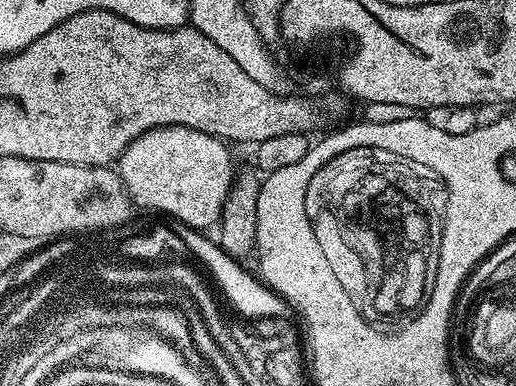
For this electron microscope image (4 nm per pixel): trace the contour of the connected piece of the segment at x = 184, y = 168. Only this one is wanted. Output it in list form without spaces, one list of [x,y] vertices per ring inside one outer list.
[[[173,126],[172,128],[151,128],[147,132],[147,140],[140,140],[138,137],[133,144],[135,148],[129,146],[131,152],[127,149],[123,151],[127,160],[119,157],[117,171],[127,192],[139,192],[136,205],[148,205],[155,212],[168,212],[172,216],[172,221],[187,224],[198,230],[207,230],[210,224],[211,227],[218,225],[219,215],[233,179],[230,152],[232,149],[224,141],[218,140],[216,136],[205,134],[201,130]]]

